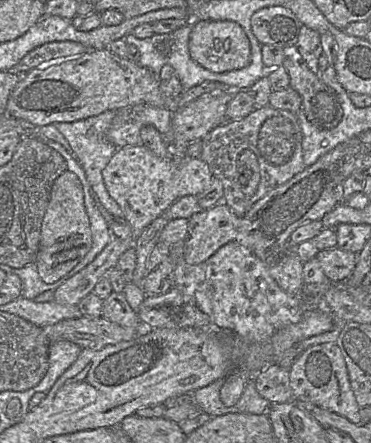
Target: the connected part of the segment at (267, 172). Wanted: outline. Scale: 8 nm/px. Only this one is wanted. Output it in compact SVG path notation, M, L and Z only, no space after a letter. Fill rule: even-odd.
M267 105L255 108L241 119L225 121L207 133L201 139L202 151L199 157L208 164L214 177L221 180L223 202L236 215L243 216L253 203L306 168L303 162L302 138L296 113ZM245 149L255 154L260 170L257 190L250 198L242 192L238 178L238 158Z

